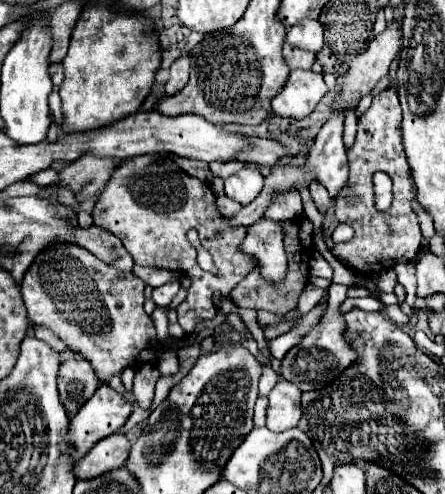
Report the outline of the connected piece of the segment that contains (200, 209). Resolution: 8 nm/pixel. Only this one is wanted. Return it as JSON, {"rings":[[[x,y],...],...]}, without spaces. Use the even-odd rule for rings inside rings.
{"rings":[[[142,154],[122,160],[112,172],[106,188],[100,192],[92,218],[96,226],[104,226],[122,240],[138,266],[166,268],[190,276],[192,286],[188,296],[176,308],[178,324],[188,336],[194,334],[200,320],[212,320],[216,316],[212,294],[216,290],[230,294],[230,290],[250,270],[254,270],[254,260],[240,252],[240,242],[246,236],[246,228],[228,226],[228,222],[224,222],[226,218],[216,210],[216,196],[212,188],[206,182],[178,170],[176,162],[172,162],[166,154]],[[192,228],[198,232],[200,244],[212,254],[216,274],[204,272],[198,266],[196,248],[186,238]]]}

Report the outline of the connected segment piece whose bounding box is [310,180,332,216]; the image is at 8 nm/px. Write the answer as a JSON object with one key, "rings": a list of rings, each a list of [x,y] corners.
{"rings":[[[310,180],[310,194],[312,194],[312,200],[318,206],[318,210],[326,216],[330,204],[332,204],[332,198],[328,196],[328,190],[318,180]]]}

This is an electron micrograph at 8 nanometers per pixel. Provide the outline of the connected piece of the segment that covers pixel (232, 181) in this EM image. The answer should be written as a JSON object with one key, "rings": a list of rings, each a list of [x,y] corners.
{"rings":[[[242,168],[224,182],[226,196],[238,200],[242,206],[248,206],[264,188],[264,176],[256,168]]]}

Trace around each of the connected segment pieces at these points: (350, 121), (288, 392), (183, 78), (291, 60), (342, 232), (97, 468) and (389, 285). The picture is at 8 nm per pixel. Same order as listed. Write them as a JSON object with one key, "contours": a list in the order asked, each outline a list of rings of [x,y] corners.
{"contours":[[[[352,108],[345,114],[343,142],[348,150],[354,143],[357,132],[358,119],[356,118],[356,108]]],[[[278,380],[278,384],[270,392],[270,404],[266,414],[266,426],[272,432],[284,432],[298,426],[302,416],[300,410],[302,392],[288,380]]],[[[180,56],[172,66],[170,66],[170,80],[164,86],[166,94],[176,94],[176,90],[182,90],[188,82],[188,72],[190,72],[190,58]]],[[[284,44],[284,58],[286,58],[286,64],[290,66],[290,70],[296,70],[296,68],[308,70],[316,60],[316,56],[312,52],[306,52],[306,50],[288,46],[288,44]]],[[[338,224],[336,230],[334,230],[334,234],[332,234],[332,240],[334,240],[334,242],[348,242],[352,236],[354,236],[352,226],[348,226],[348,224]]],[[[112,434],[100,440],[76,466],[78,478],[94,478],[112,468],[120,468],[130,454],[130,440],[126,434]]],[[[388,268],[388,270],[384,270],[376,280],[376,286],[382,290],[382,292],[394,292],[394,286],[396,286],[396,272],[392,270],[392,268]]]]}

